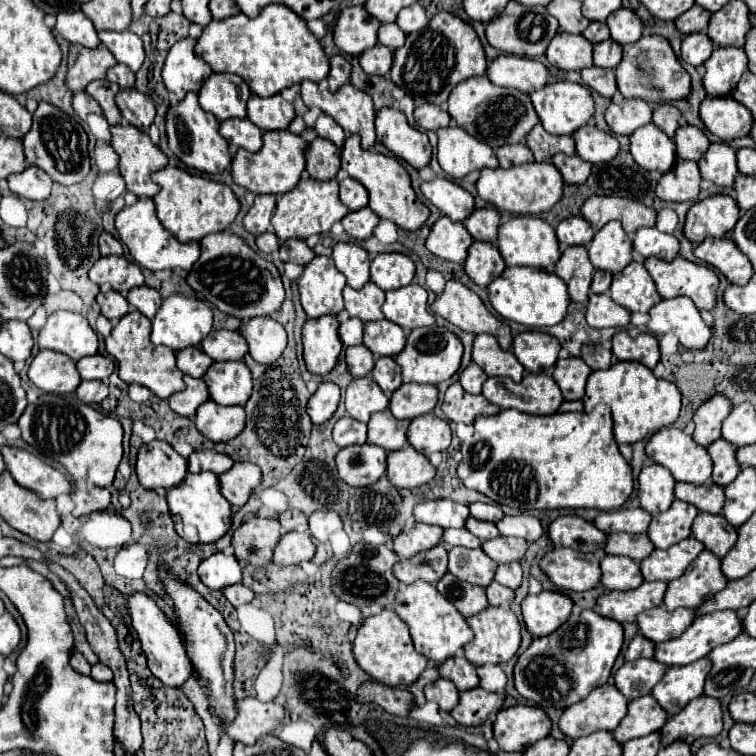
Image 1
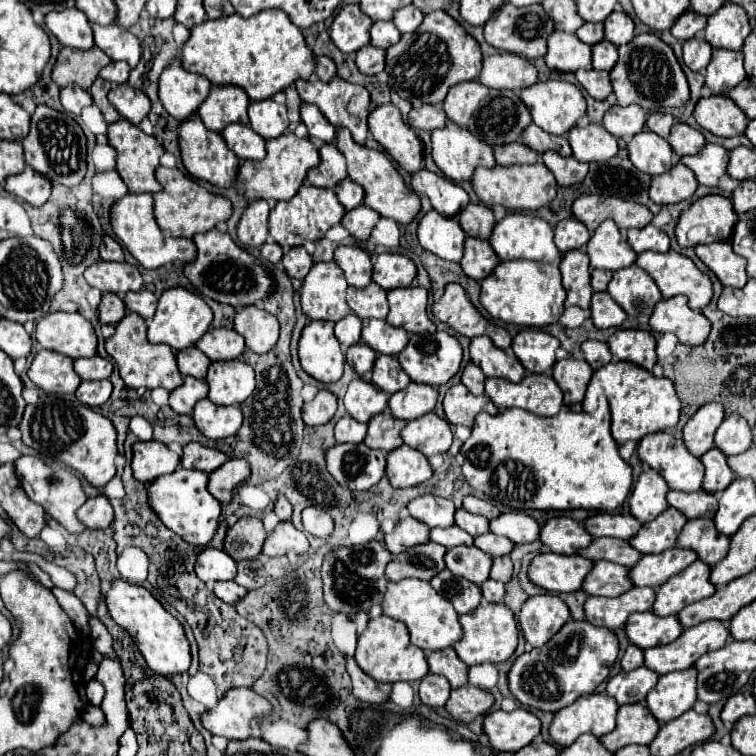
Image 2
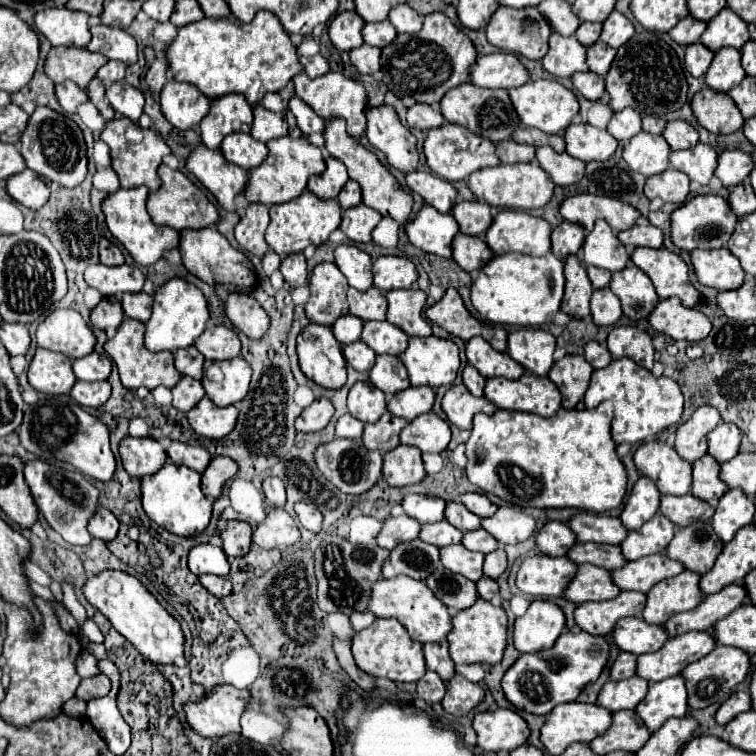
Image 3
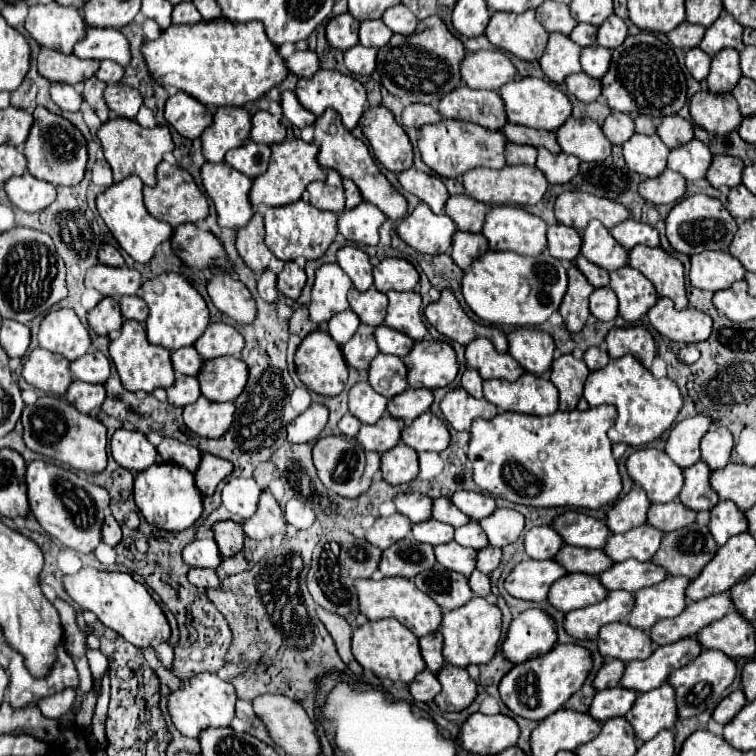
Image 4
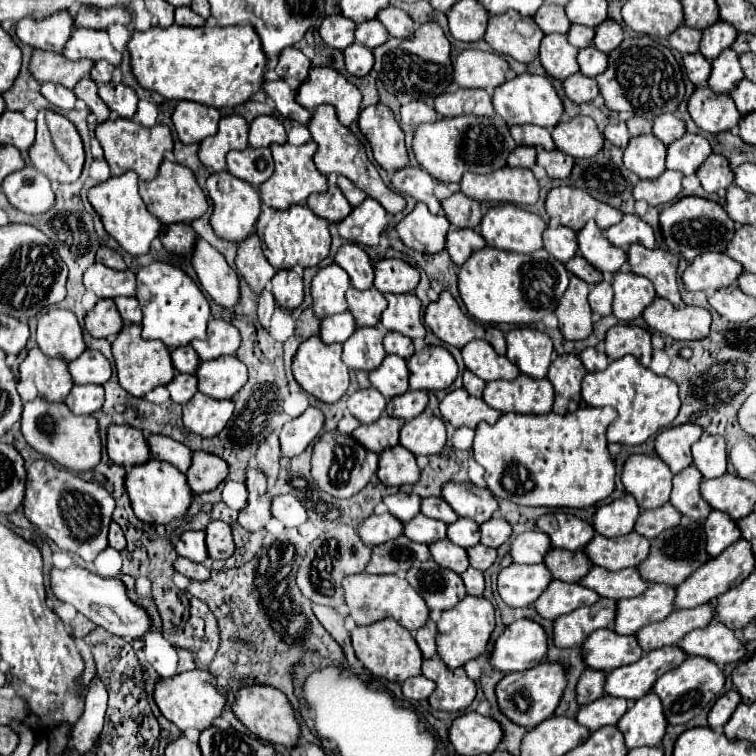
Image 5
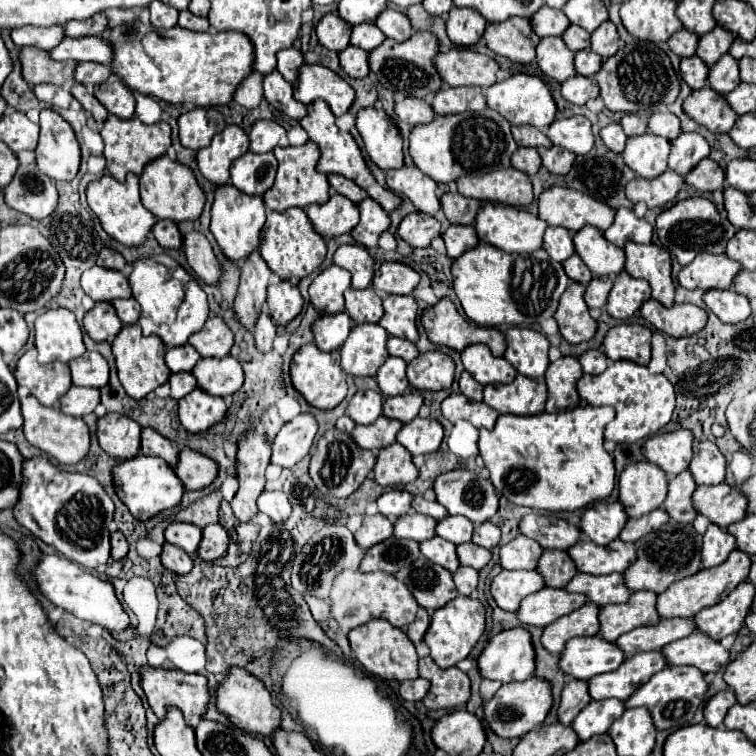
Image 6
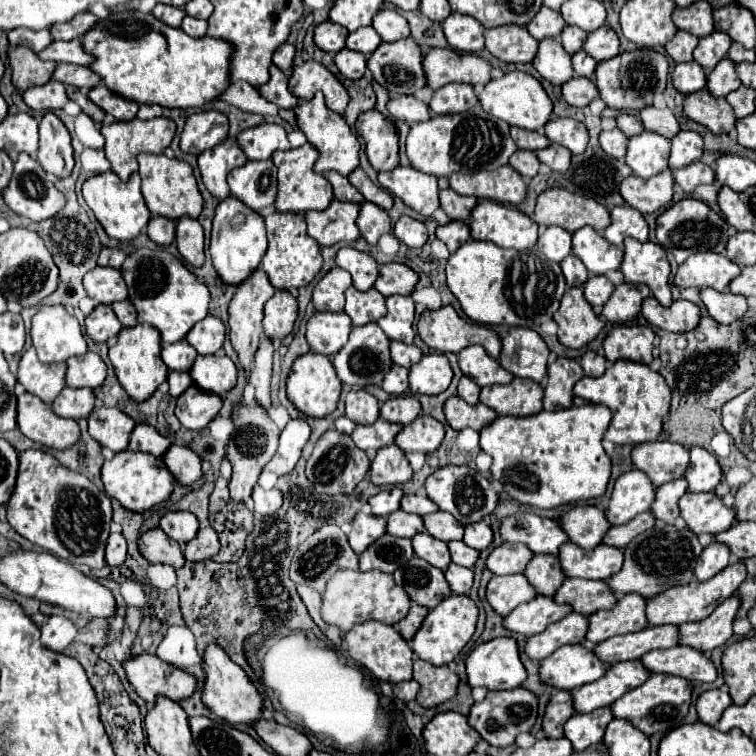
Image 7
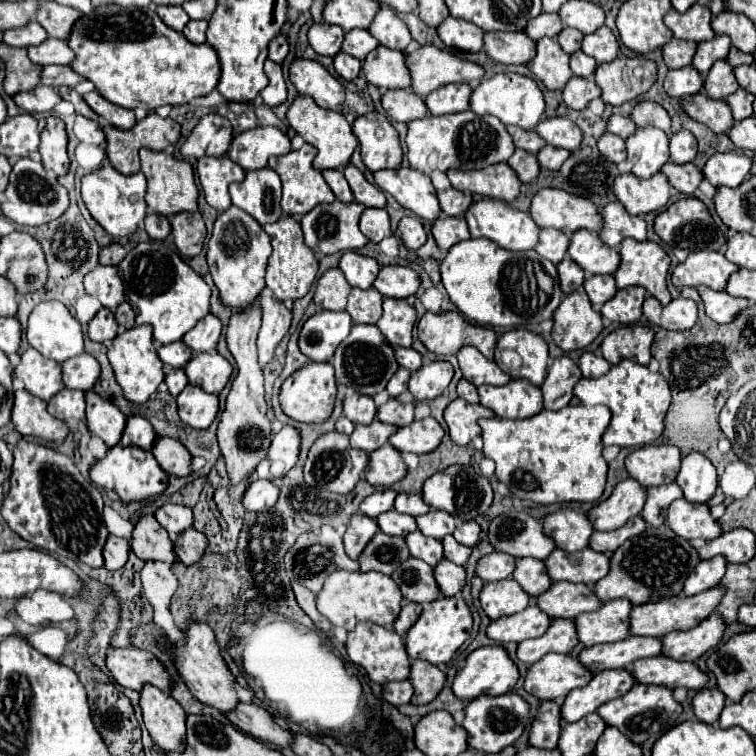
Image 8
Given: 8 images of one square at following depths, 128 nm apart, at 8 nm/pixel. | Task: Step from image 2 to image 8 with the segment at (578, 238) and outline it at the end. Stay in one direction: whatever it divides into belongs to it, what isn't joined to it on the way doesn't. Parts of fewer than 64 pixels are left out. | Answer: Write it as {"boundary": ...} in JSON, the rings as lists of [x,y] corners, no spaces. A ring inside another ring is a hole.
{"boundary":[[[544,228],[540,232],[540,240],[534,246],[534,250],[538,250],[540,256],[544,256],[546,260],[558,264],[568,250],[568,236],[564,232],[558,232],[554,228]]]}

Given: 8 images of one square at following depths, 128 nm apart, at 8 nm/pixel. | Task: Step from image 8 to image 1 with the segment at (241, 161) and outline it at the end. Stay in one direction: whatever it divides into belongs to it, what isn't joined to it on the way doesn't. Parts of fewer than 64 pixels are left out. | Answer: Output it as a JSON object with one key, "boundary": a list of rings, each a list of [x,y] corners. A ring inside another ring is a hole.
{"boundary":[[[252,94],[248,100],[248,120],[258,128],[262,128],[264,132],[286,130],[292,118],[294,118],[294,106],[286,102],[280,94],[270,98],[260,98]]]}

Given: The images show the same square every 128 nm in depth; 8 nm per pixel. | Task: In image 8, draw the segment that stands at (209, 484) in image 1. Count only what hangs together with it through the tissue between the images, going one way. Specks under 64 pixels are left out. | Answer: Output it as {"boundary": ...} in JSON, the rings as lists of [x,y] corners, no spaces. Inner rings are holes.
{"boundary":[[[112,446],[108,448],[106,456],[96,460],[90,468],[90,478],[94,484],[98,484],[104,490],[114,490],[122,502],[134,502],[134,500],[146,500],[152,496],[158,496],[168,486],[168,474],[158,466],[152,452],[146,452],[136,446]]]}

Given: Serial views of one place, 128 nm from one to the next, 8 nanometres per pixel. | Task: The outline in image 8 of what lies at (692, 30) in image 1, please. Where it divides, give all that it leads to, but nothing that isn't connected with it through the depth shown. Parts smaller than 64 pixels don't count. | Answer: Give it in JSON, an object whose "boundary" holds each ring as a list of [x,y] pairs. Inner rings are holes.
{"boundary":[[[670,40],[662,48],[662,58],[668,68],[684,68],[692,62],[696,52],[696,44],[690,44],[686,40]]]}

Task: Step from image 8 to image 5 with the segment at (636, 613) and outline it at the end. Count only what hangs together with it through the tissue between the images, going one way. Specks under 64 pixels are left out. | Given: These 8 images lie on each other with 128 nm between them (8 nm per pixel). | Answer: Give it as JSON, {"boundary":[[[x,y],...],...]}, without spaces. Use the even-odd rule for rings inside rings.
{"boundary":[[[736,540],[730,548],[726,548],[722,552],[722,556],[718,556],[714,560],[708,560],[702,568],[698,568],[694,574],[690,574],[688,580],[684,580],[676,588],[674,608],[676,610],[688,610],[688,608],[696,608],[696,606],[708,604],[708,602],[716,600],[720,594],[724,594],[726,590],[734,588],[738,582],[744,582],[752,572],[754,572],[752,548],[746,544],[746,540]]]}

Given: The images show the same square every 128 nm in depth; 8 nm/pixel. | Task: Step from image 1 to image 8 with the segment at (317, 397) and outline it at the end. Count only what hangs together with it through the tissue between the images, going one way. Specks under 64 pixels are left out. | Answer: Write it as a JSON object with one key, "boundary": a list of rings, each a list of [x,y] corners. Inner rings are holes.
{"boundary":[[[284,426],[272,436],[266,458],[256,466],[252,478],[282,478],[298,460],[300,452],[300,434],[292,426]]]}

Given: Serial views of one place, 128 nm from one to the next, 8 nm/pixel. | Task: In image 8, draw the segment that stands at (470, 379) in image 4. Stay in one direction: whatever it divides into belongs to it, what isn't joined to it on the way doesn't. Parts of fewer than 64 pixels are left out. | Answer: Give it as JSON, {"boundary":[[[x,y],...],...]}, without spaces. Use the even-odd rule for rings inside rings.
{"boundary":[[[464,378],[458,382],[458,396],[460,396],[462,400],[470,402],[470,404],[476,404],[476,402],[478,402],[478,392],[476,392],[476,386],[474,386],[472,382],[464,380]]]}

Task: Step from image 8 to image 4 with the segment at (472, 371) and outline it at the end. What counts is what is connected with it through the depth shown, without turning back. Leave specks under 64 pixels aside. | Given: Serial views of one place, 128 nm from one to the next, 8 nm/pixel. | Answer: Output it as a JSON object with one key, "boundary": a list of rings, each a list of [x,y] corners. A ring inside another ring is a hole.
{"boundary":[[[476,338],[466,346],[466,362],[470,368],[478,370],[484,380],[500,378],[514,382],[520,374],[524,374],[522,366],[514,362],[510,354],[496,352],[488,338]]]}

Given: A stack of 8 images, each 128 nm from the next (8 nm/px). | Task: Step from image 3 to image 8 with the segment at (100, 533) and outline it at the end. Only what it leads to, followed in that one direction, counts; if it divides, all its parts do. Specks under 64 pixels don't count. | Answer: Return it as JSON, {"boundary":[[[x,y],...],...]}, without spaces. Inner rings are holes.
{"boundary":[[[110,534],[104,544],[104,552],[102,552],[104,554],[104,568],[106,570],[120,570],[128,560],[128,552],[130,552],[128,540]]]}

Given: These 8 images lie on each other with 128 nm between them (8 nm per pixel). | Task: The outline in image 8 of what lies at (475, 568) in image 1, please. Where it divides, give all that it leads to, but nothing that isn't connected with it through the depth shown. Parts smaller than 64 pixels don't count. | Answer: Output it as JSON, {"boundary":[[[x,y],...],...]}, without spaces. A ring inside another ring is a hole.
{"boundary":[[[418,530],[406,536],[406,544],[408,544],[410,556],[420,558],[430,566],[438,564],[438,560],[442,558],[442,542],[428,538],[428,536],[422,536]]]}

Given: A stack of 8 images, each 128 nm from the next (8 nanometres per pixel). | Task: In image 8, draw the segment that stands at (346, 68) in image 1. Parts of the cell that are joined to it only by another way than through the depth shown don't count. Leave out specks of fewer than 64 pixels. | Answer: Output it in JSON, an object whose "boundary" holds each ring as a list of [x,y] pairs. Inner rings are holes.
{"boundary":[[[282,34],[274,36],[274,40],[270,40],[270,44],[268,44],[268,58],[270,58],[272,62],[280,64],[280,62],[286,58],[286,54],[288,54],[286,36],[282,36]]]}

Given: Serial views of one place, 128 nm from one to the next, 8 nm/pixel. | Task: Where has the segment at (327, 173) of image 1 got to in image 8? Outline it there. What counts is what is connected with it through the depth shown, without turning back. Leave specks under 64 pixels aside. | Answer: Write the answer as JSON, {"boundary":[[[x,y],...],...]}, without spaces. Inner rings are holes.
{"boundary":[[[336,200],[332,204],[318,204],[312,212],[304,214],[304,218],[300,222],[306,246],[312,252],[316,252],[318,256],[336,254],[336,252],[348,252],[348,250],[360,250],[362,246],[368,244],[368,238],[358,228],[358,220],[360,220],[362,212],[364,212],[364,206],[358,204],[358,202],[344,204],[344,202]]]}

